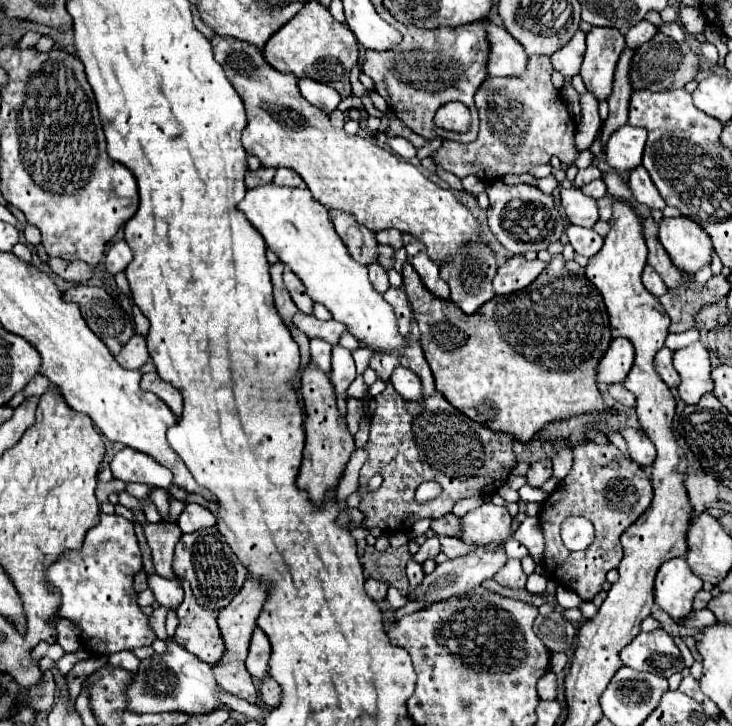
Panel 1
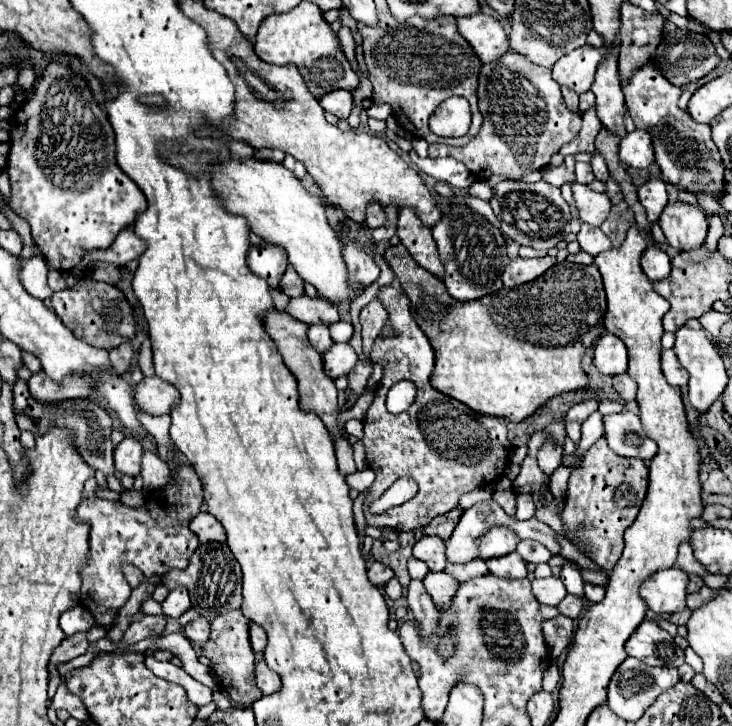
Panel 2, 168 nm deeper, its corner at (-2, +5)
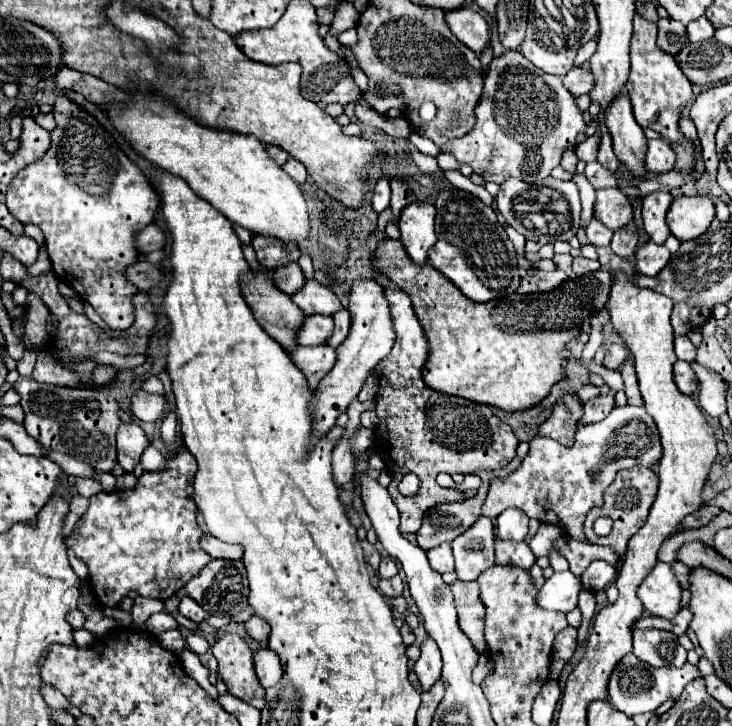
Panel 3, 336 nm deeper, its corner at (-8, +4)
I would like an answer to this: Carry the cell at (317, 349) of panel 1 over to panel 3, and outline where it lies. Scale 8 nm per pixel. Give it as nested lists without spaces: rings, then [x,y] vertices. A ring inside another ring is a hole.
[[[318,313],[308,315],[304,317],[302,329],[296,335],[296,343],[298,345],[322,345],[330,337],[332,329],[334,329],[332,317],[318,315]]]

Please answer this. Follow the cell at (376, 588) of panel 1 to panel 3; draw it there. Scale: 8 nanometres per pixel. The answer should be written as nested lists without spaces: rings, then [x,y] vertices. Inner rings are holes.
[[[382,555],[382,561],[380,561],[380,577],[382,577],[382,579],[390,579],[390,577],[394,577],[396,573],[398,573],[396,563],[394,563],[388,555]]]

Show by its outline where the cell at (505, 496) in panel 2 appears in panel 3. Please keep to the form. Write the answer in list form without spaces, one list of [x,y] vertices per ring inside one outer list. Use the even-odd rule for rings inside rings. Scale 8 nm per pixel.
[[[642,405],[614,407],[602,421],[580,425],[576,431],[576,443],[572,447],[564,447],[552,439],[534,437],[520,467],[508,477],[496,477],[490,481],[482,513],[496,519],[504,509],[518,507],[528,513],[528,517],[556,525],[562,535],[588,543],[582,531],[584,519],[590,509],[602,505],[602,493],[606,485],[614,481],[616,473],[622,469],[632,469],[634,465],[652,467],[660,461],[660,457],[662,445],[658,427],[646,409]]]

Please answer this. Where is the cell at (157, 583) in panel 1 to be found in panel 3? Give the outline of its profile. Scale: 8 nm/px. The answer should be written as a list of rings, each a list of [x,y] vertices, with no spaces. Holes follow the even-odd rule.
[[[182,597],[182,601],[180,601],[180,607],[178,607],[178,611],[184,615],[184,617],[188,617],[188,619],[192,619],[194,623],[202,623],[204,619],[208,619],[210,615],[194,601],[194,599],[190,599],[190,597]]]

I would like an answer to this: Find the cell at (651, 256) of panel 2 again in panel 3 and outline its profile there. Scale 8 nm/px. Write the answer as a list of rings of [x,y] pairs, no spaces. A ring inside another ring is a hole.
[[[646,241],[636,251],[636,269],[642,275],[658,275],[670,259],[670,251],[664,245],[656,245],[654,241]]]

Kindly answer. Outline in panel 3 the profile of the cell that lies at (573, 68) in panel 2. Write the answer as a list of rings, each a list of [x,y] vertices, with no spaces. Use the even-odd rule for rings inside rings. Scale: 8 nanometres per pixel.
[[[574,67],[570,73],[564,75],[564,87],[574,95],[580,97],[584,93],[590,93],[594,87],[594,75],[584,71],[584,67]]]

